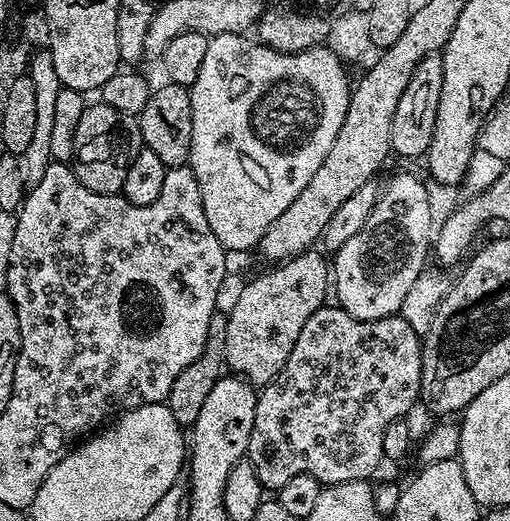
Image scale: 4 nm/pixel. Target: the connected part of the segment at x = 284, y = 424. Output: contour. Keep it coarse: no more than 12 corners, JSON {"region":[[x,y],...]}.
{"region":[[322,306],[260,389],[262,489],[369,480],[421,395],[400,314]]}

